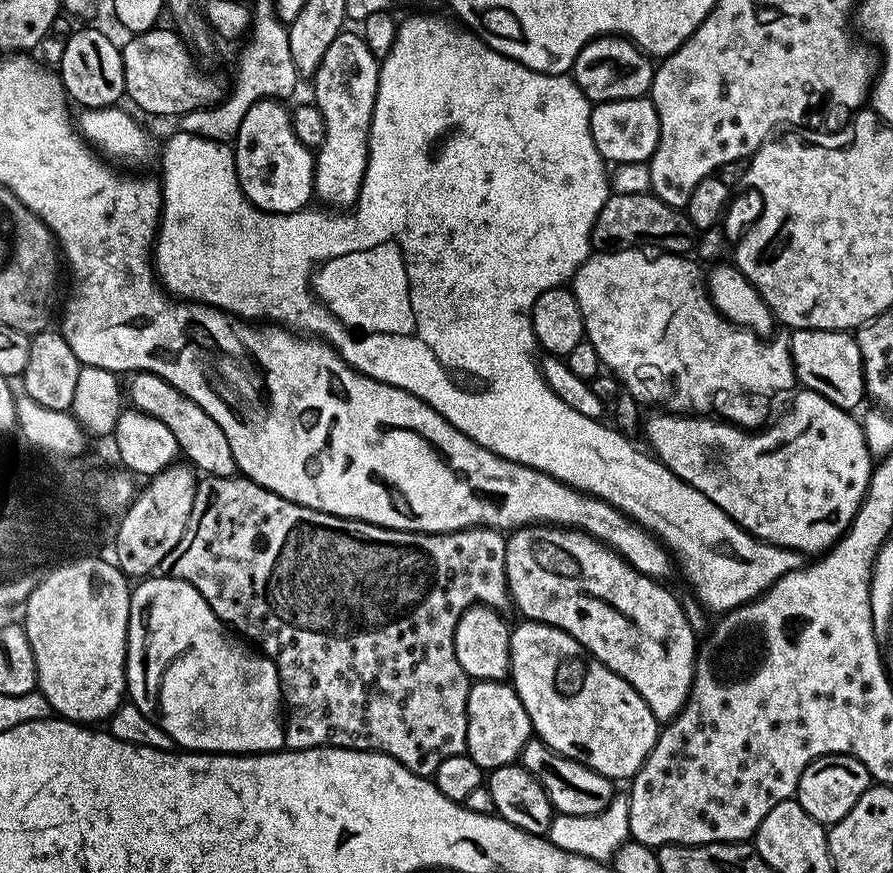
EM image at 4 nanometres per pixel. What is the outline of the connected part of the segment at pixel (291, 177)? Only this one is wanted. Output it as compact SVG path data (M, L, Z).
M261 98L257 104L250 106L250 110L246 110L246 118L242 118L242 126L238 126L234 151L240 189L255 208L260 208L263 212L290 213L309 207L308 199L311 201L314 196L314 170L316 169L314 152L313 149L302 146L298 134L294 134L292 113L281 101Z

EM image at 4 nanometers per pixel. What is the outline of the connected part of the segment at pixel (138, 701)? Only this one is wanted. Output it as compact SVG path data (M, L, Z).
M153 574L141 579L140 584L131 589L130 618L128 619L128 666L126 669L126 692L131 703L142 710L166 734L170 734L173 745L194 752L227 752L229 754L259 754L261 752L278 752L285 747L284 720L282 719L282 697L280 679L274 662L263 652L249 646L239 635L233 634L223 620L219 620L210 610L206 598L190 586L190 582L182 582L173 576Z

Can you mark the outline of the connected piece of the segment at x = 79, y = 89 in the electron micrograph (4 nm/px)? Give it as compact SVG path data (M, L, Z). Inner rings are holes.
M84 28L65 42L58 75L69 101L77 100L81 109L110 108L125 99L123 51L96 28Z

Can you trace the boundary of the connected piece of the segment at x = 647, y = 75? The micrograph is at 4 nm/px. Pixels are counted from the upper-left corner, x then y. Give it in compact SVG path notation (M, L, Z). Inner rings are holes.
M599 36L578 54L572 63L571 77L593 105L618 102L626 98L647 97L652 87L653 61L648 53L622 36Z

